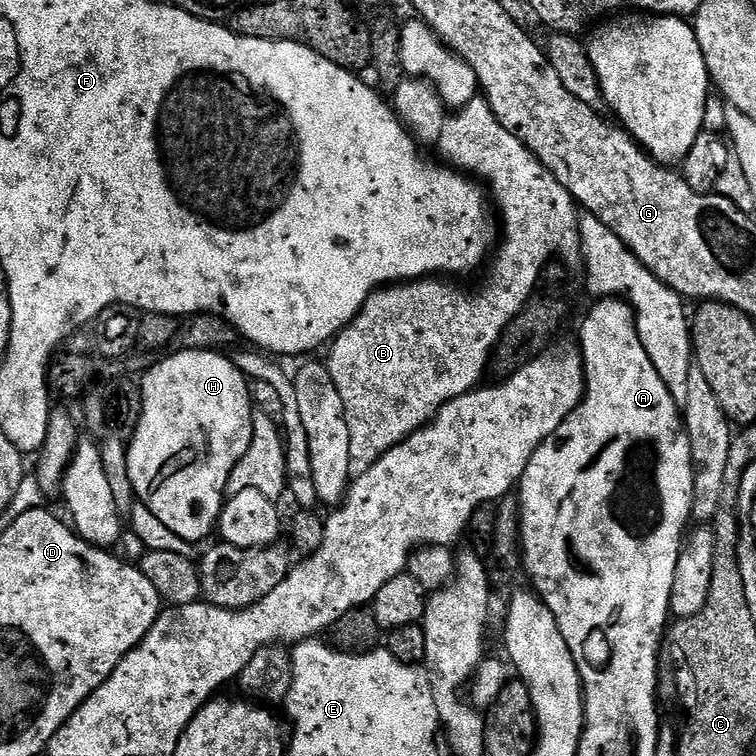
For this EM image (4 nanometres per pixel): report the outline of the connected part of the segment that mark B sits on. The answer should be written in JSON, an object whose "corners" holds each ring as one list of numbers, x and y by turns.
{"corners":[[476,95,465,108,459,109,458,114,449,119,446,126,442,126,438,151,444,155,442,160,445,165,471,174,486,185,491,203,498,209,502,239,495,249,487,269,488,277,476,300,452,284,443,284,440,278,378,288,331,345,332,353,326,359,326,367,334,378,334,386,338,386,338,394,342,394,342,406,350,426,350,474,353,478,366,474,366,470,370,470,378,458,423,428,446,402,465,396,483,381,480,379,484,371,490,368,501,334,525,304,533,299,532,291,536,283,541,283,550,261,559,252,579,253,582,248,576,201,564,189,562,182,554,178,552,171,518,137,502,127,483,95]]}

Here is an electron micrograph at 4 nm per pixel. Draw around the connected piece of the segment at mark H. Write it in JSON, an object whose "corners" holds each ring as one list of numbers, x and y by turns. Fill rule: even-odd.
{"corners":[[176,350,168,355,143,373,144,384,139,385,142,418,126,448,129,476,135,499,145,504,158,522,174,530,177,540,199,545,200,540,217,531,230,474,246,450,250,450,254,411,252,390,250,380,240,372,235,359,228,357,227,360,223,351]]}

